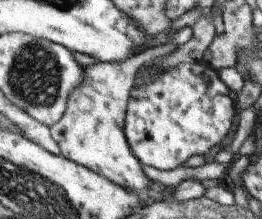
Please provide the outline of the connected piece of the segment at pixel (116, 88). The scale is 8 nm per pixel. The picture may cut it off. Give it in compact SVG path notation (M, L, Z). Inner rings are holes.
M165 43L145 49L121 62L98 62L85 66L85 78L67 99L63 116L49 127L51 139L57 144L60 156L71 160L119 188L146 197L149 179L143 174L141 164L133 157L123 136L123 116L127 108L129 92L132 91L136 71L153 58L168 56L177 44Z

